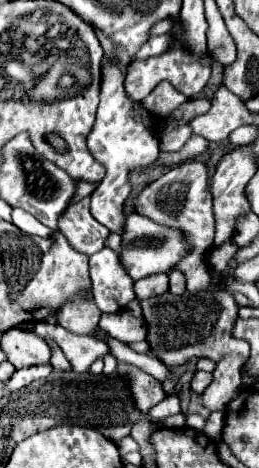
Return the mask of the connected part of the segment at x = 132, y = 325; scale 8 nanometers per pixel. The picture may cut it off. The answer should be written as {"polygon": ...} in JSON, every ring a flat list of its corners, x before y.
{"polygon":[[123,310,119,314,101,314,99,328,125,344,141,342,147,338,145,320,131,316,127,310]]}

